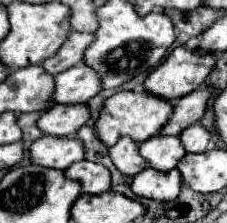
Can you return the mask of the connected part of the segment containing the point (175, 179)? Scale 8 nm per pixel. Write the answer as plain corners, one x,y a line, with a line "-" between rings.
143,169
133,177
131,191
137,197
155,201
173,201
181,191
181,173
171,169
169,173
157,173
155,169

